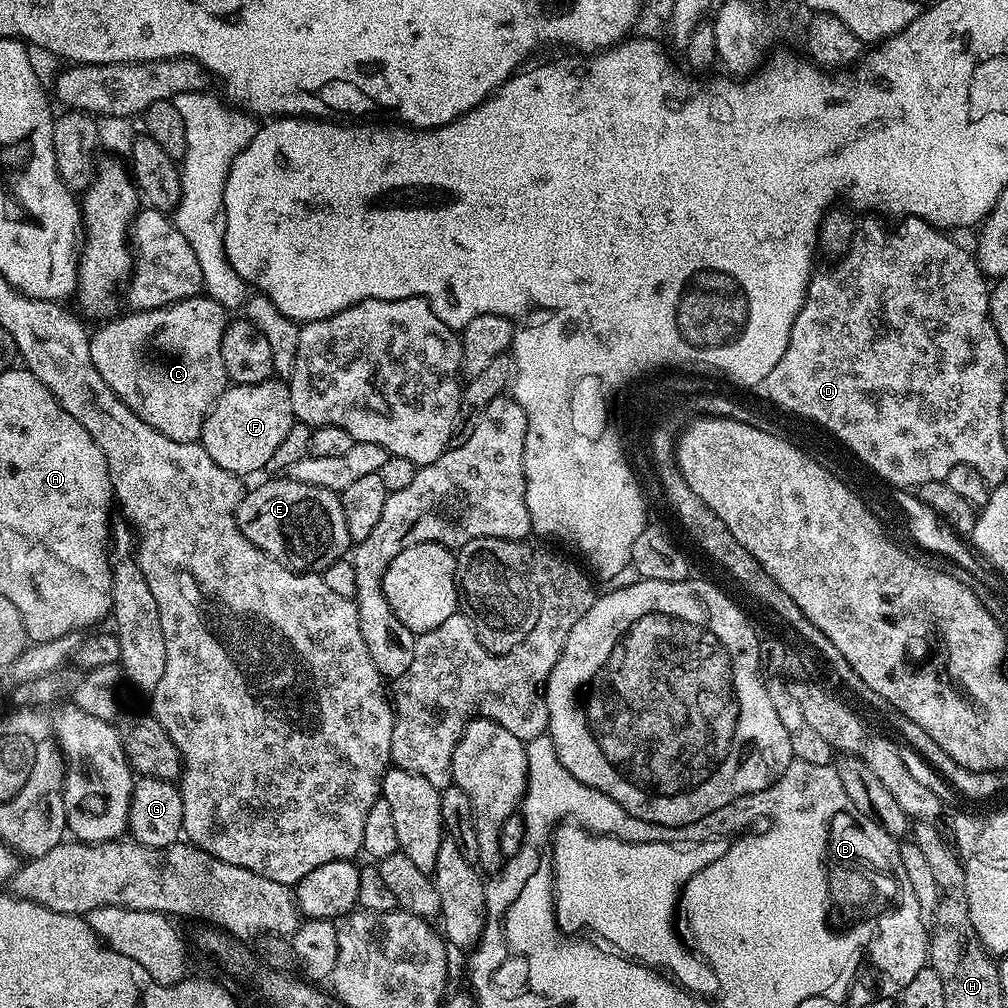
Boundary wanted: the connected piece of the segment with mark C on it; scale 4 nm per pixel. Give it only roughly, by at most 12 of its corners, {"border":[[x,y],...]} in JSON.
{"border":[[201,294],[91,333],[98,374],[199,441],[230,384],[229,313]]}

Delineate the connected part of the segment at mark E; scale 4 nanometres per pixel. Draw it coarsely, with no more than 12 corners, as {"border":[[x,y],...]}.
{"border":[[291,478],[245,491],[244,537],[320,574],[350,541],[339,495]]}

